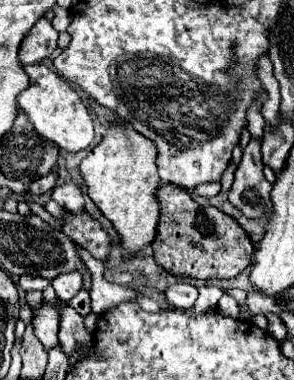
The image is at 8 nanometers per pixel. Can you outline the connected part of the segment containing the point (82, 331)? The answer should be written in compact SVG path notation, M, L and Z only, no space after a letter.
M63 305L59 321L59 343L67 355L73 353L77 345L85 345L87 349L93 347L93 333L89 333L83 325L83 317L77 315L77 311L71 305Z

